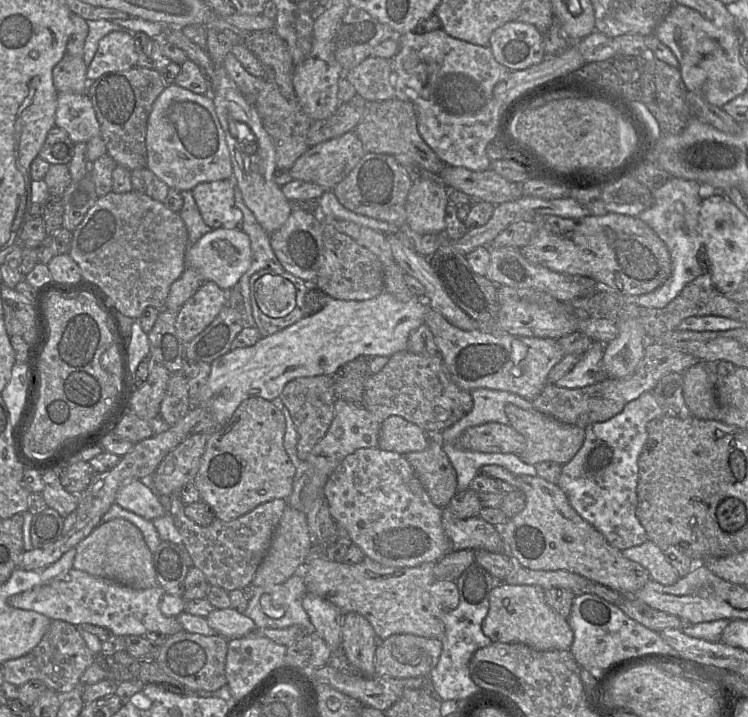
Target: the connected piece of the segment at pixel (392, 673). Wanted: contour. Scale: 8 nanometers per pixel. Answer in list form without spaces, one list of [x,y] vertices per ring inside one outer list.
[[[394,634],[378,640],[375,676],[396,679],[428,677],[438,663],[441,649],[441,639],[412,634]]]

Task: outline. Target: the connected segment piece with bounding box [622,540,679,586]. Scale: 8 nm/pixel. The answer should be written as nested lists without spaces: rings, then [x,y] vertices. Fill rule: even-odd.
[[[650,540],[639,546],[625,549],[622,553],[625,558],[647,569],[653,581],[669,586],[679,579],[676,570],[667,561],[663,550]]]

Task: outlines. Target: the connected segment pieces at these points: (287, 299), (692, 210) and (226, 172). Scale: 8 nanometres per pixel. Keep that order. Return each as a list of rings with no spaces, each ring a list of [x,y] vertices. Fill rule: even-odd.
[[[265,275],[256,283],[255,297],[262,313],[271,318],[283,318],[296,306],[296,288],[279,275]]]
[[[670,178],[662,187],[653,191],[654,204],[637,217],[646,223],[667,247],[672,261],[672,274],[656,290],[637,297],[623,297],[625,300],[644,308],[665,308],[686,285],[703,274],[697,258],[702,246],[698,224],[699,212],[702,200],[714,193],[712,187],[706,184],[681,178]]]
[[[176,84],[166,86],[153,104],[146,133],[147,166],[169,188],[192,191],[202,182],[227,180],[233,175],[225,134],[210,94],[199,95]]]

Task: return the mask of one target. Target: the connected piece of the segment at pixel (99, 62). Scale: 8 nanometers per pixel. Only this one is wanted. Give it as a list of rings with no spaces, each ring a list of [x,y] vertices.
[[[131,30],[112,31],[100,40],[94,58],[87,67],[89,81],[107,73],[128,71],[137,66],[135,41],[126,31]]]

